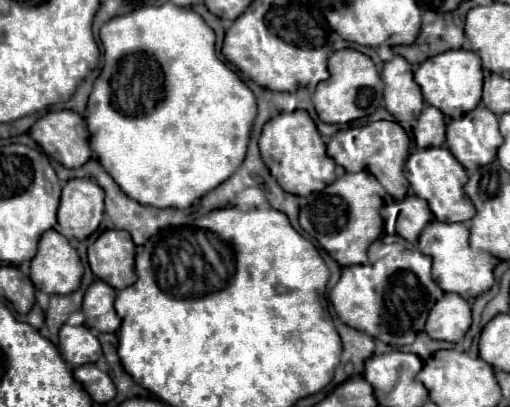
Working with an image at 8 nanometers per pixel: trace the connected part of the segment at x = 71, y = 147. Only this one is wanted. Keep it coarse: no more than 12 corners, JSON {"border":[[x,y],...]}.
{"border":[[49,111],[29,133],[51,159],[91,159],[85,119]]}

